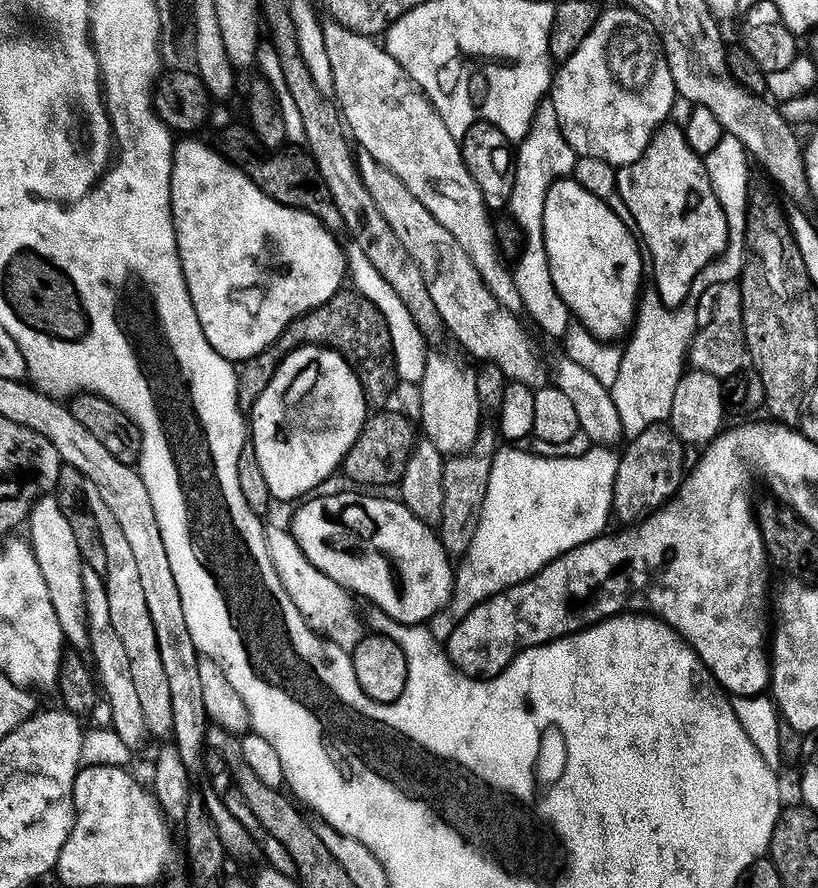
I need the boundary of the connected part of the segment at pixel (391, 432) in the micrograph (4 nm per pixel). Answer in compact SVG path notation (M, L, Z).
M382 410L376 414L373 413L367 423L364 424L362 433L360 433L355 446L351 448L349 454L344 459L342 465L343 475L346 474L347 478L364 486L392 486L399 485L405 474L407 462L418 441L418 434L414 428L415 423L400 413L392 412L389 410Z

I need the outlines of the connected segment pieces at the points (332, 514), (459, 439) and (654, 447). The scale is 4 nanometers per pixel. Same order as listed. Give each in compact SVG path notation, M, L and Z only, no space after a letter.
M336 492L340 500L309 499L301 503L296 512L296 521L290 531L306 558L318 570L341 584L348 593L365 596L377 604L390 620L403 624L427 625L444 607L451 605L456 591L454 561L448 556L439 535L424 525L399 499L387 500L384 496L359 496L356 492Z
M434 352L428 357L419 388L423 408L420 422L424 424L427 439L435 444L443 456L468 452L482 429L480 414L484 412L479 398L477 375L464 370L454 359Z
M656 424L640 433L621 453L619 470L615 478L615 498L613 511L615 517L632 524L639 521L646 513L653 512L669 503L679 493L679 486L683 483L684 452L686 446L676 435L676 432L667 424Z

